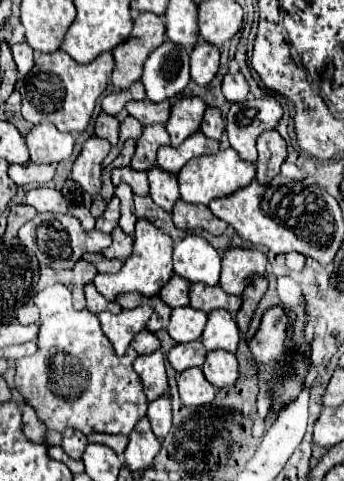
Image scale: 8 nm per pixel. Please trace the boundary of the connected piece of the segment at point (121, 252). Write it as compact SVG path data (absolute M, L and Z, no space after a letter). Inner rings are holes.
M116 227L114 231L112 231L112 239L114 239L114 243L106 249L106 251L102 251L102 255L104 257L108 257L108 259L120 259L120 261L126 261L128 257L130 257L130 251L132 251L132 237L130 235L124 235L124 231L120 229L120 227Z

